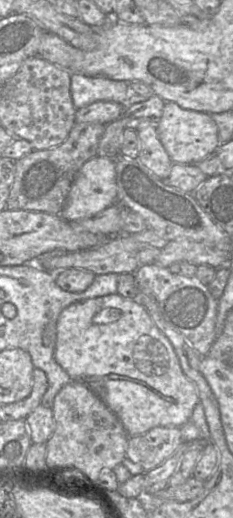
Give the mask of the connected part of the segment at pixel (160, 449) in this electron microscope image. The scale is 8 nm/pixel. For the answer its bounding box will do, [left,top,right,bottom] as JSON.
[126,427,181,471]

